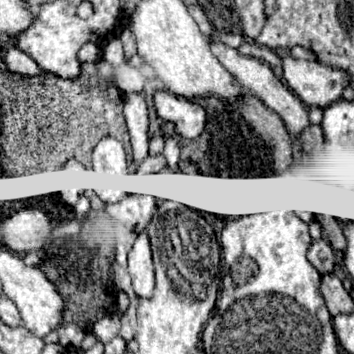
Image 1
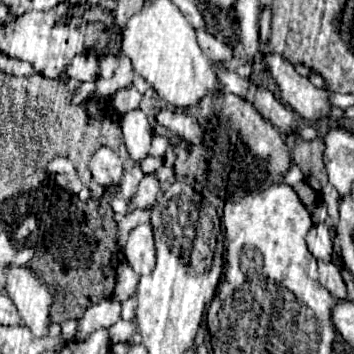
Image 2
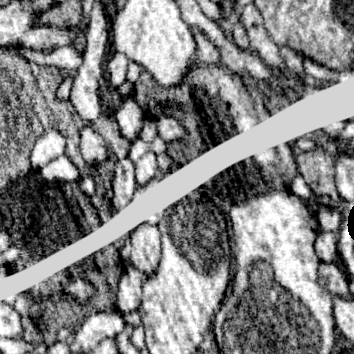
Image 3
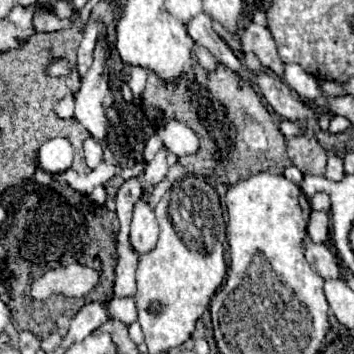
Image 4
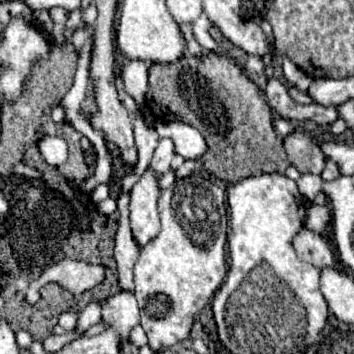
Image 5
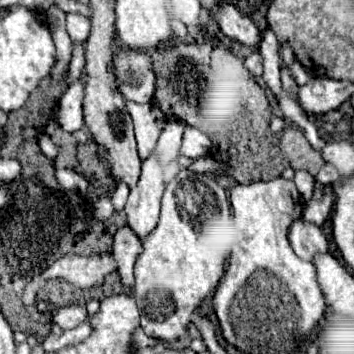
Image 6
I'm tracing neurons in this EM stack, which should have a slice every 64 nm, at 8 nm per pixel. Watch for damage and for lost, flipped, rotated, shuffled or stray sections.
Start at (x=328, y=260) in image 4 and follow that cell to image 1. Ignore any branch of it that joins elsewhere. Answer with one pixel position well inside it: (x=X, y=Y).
(x=340, y=302)

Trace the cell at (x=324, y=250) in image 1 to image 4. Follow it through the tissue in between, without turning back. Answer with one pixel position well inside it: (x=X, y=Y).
(x=319, y=222)

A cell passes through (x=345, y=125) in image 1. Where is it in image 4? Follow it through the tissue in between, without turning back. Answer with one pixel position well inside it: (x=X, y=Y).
(x=335, y=166)

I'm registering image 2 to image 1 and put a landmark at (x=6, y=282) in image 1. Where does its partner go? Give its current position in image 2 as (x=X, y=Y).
(x=7, y=278)

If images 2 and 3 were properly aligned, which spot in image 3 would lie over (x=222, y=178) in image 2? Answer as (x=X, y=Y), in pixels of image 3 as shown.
(x=228, y=188)

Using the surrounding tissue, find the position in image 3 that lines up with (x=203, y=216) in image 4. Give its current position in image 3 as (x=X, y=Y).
(x=208, y=225)

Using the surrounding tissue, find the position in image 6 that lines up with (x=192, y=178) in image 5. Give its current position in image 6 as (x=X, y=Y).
(x=192, y=178)

